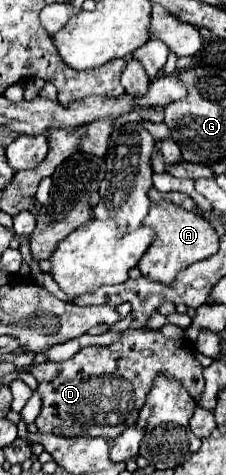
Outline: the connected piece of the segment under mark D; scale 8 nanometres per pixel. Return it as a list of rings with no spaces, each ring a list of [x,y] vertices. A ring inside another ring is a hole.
[[[139,277],[119,285],[103,285],[93,293],[83,293],[81,297],[71,299],[73,304],[79,306],[131,303],[135,321],[115,345],[83,347],[67,361],[45,361],[31,371],[31,375],[39,381],[37,391],[43,397],[43,409],[35,419],[39,433],[53,433],[61,437],[93,435],[109,439],[121,435],[137,421],[139,413],[133,411],[141,409],[145,393],[153,387],[153,377],[157,373],[169,373],[171,377],[177,377],[191,391],[193,399],[201,397],[205,387],[203,365],[195,359],[191,341],[187,337],[165,339],[159,331],[145,331],[145,321],[161,305],[161,283]]]

